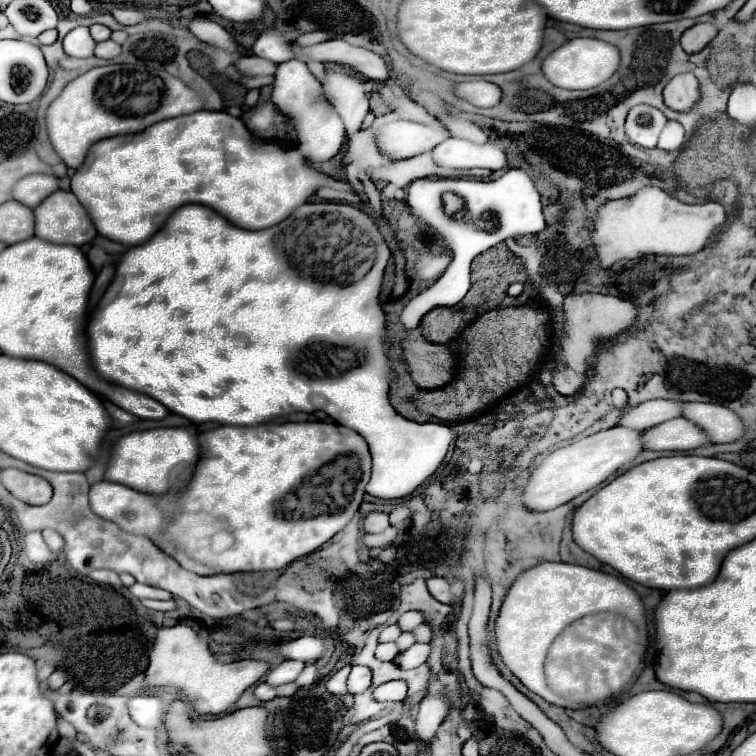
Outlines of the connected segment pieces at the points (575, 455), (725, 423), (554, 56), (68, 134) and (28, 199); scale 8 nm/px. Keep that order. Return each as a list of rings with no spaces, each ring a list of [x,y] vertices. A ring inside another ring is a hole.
[[[612,427],[606,431],[598,431],[590,437],[552,451],[530,475],[522,501],[528,509],[534,511],[550,511],[554,507],[560,507],[582,495],[584,491],[590,491],[604,483],[626,463],[634,461],[642,451],[642,431],[630,431],[628,427]]]
[[[686,403],[684,417],[702,427],[712,443],[734,443],[746,433],[744,421],[728,407],[716,403]]]
[[[570,39],[564,45],[560,45],[556,51],[552,51],[544,63],[542,63],[542,71],[546,75],[546,79],[562,89],[594,89],[600,83],[604,83],[606,79],[610,79],[610,75],[614,75],[614,71],[618,71],[618,63],[620,63],[620,51],[618,47],[600,41],[600,39]]]
[[[108,65],[108,67],[96,67],[96,69],[90,69],[86,71],[84,75],[76,77],[74,81],[70,81],[62,95],[56,97],[52,101],[52,105],[48,107],[46,111],[46,123],[48,123],[48,135],[50,135],[50,141],[56,149],[56,153],[62,157],[62,161],[70,167],[70,169],[78,169],[82,167],[84,159],[86,159],[86,151],[102,141],[102,139],[108,139],[108,137],[116,137],[116,135],[130,135],[130,133],[138,133],[138,131],[144,131],[146,127],[158,123],[158,121],[164,121],[164,119],[170,119],[170,117],[176,117],[176,115],[188,115],[188,113],[194,113],[194,111],[200,111],[204,109],[204,99],[200,93],[196,93],[194,89],[190,89],[188,85],[184,85],[180,81],[180,103],[178,99],[170,99],[148,115],[142,115],[142,117],[120,117],[112,111],[108,111],[100,99],[96,97],[96,85],[98,81],[112,73],[116,69],[116,65]],[[178,105],[180,105],[180,111],[178,111]]]
[[[28,175],[16,183],[12,189],[12,197],[28,207],[38,207],[46,195],[54,193],[60,189],[60,179],[54,175]]]

